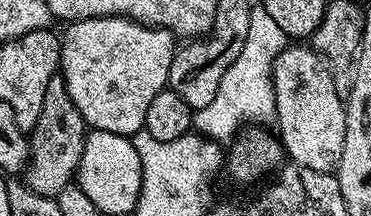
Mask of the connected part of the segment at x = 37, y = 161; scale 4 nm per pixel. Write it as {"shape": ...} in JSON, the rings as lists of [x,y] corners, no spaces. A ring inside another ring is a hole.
{"shape":[[[59,75],[52,77],[50,83],[46,83],[46,96],[42,98],[42,111],[38,115],[38,123],[32,128],[30,134],[28,163],[22,174],[22,180],[25,185],[30,187],[30,191],[38,191],[38,195],[56,198],[66,186],[73,184],[76,168],[82,159],[85,136],[84,120],[78,107],[74,107],[74,99],[70,99],[70,91],[66,91],[63,77]]]}

